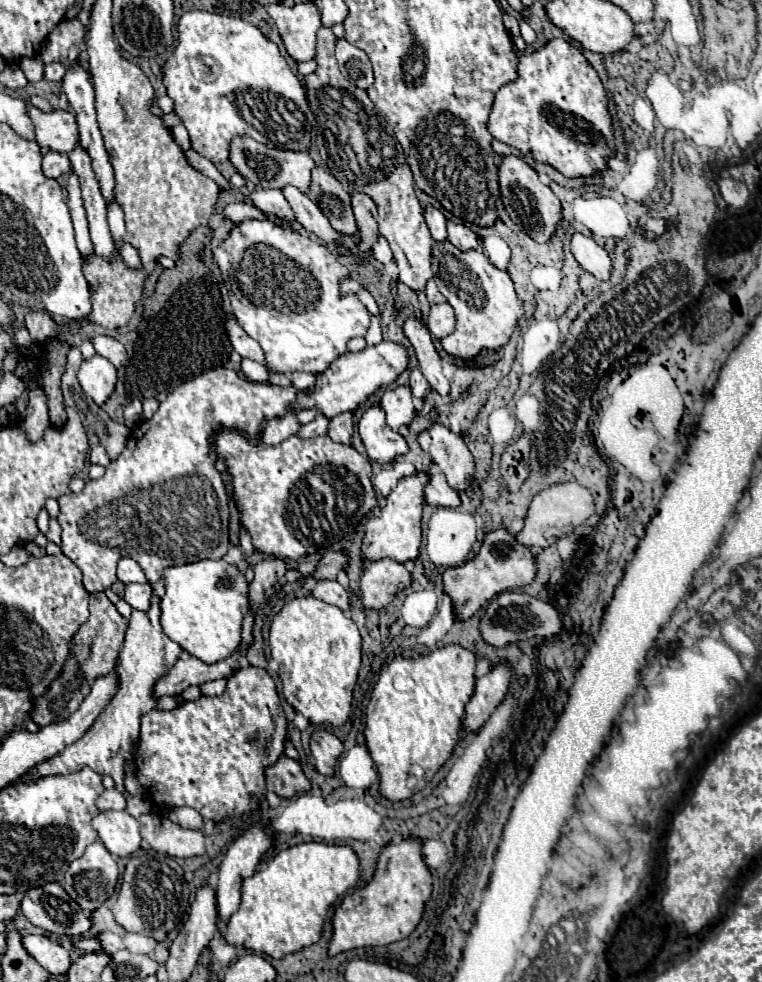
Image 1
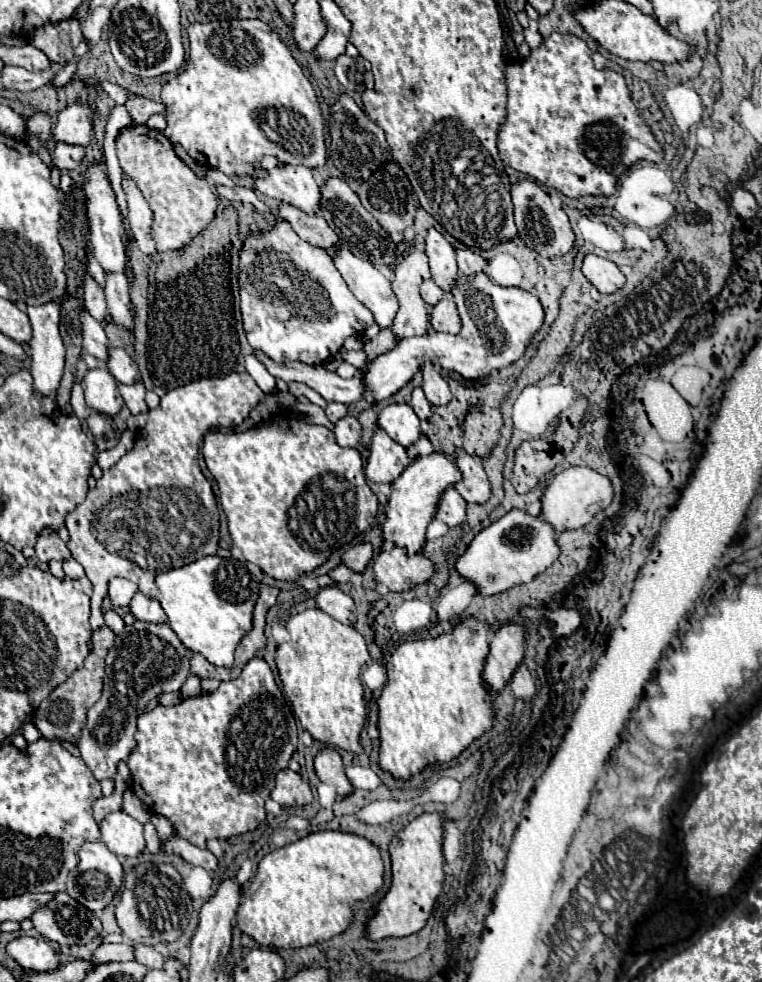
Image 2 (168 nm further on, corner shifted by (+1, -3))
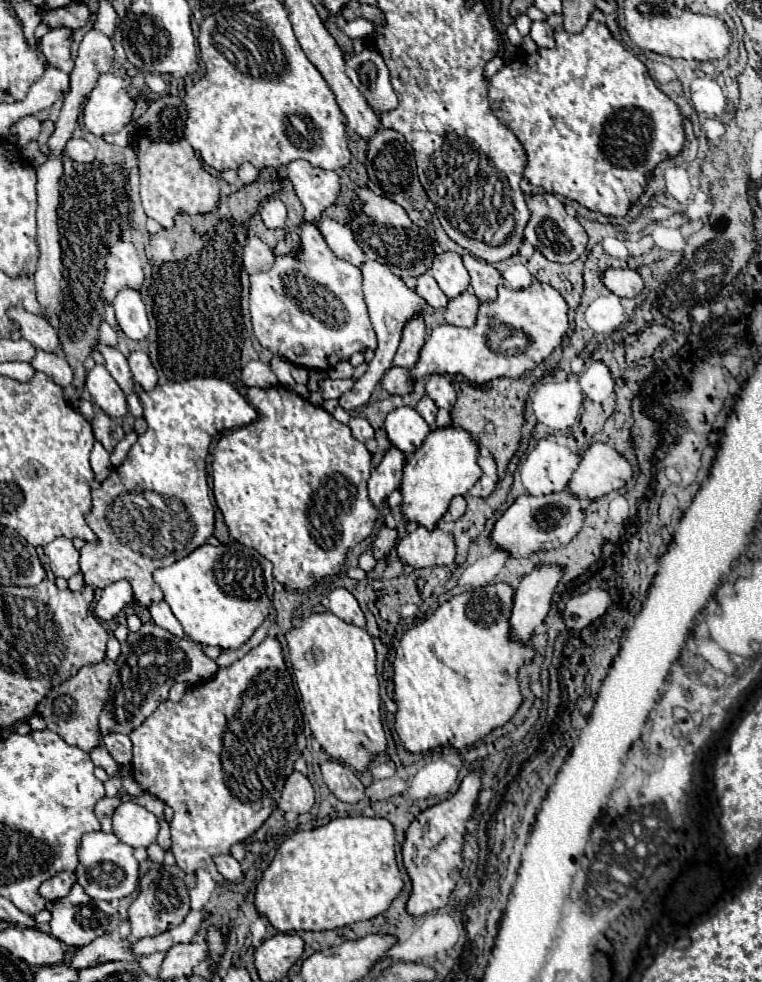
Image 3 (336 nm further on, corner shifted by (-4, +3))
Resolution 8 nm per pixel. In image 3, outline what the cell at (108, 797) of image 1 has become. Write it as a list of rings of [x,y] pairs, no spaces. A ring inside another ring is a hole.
[[[102,797],[98,803],[96,803],[96,817],[98,821],[102,823],[102,831],[104,833],[110,833],[112,831],[112,813],[116,811],[116,807],[120,805],[120,799],[118,797]]]

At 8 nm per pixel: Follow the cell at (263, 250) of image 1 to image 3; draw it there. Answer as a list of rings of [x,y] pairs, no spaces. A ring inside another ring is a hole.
[[[302,221],[300,223],[300,245],[298,245],[298,251],[292,251],[288,255],[282,255],[282,257],[276,257],[274,259],[274,265],[270,271],[262,271],[262,273],[254,273],[250,275],[250,315],[252,315],[252,327],[254,327],[254,335],[258,337],[260,345],[268,351],[272,351],[274,355],[278,357],[284,357],[288,359],[290,363],[294,365],[302,365],[306,369],[330,369],[334,367],[338,361],[346,361],[352,357],[352,353],[356,351],[366,351],[368,347],[376,347],[376,333],[372,329],[372,323],[370,323],[370,317],[366,313],[366,303],[364,303],[364,295],[362,295],[362,277],[360,277],[360,269],[354,267],[354,265],[348,265],[346,261],[340,261],[328,247],[326,247],[326,241],[322,237],[322,233],[318,231],[318,227],[314,223],[308,223],[308,221]]]

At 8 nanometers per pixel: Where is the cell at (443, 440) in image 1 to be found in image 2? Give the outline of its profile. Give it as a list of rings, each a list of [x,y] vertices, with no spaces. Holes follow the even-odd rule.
[[[457,449],[457,467],[463,473],[463,479],[455,485],[459,495],[463,495],[467,503],[487,503],[491,497],[491,485],[481,461],[467,455],[463,449]]]

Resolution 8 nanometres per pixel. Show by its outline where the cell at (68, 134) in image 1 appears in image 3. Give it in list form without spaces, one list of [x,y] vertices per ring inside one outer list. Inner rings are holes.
[[[100,75],[96,87],[86,99],[86,105],[80,109],[80,119],[88,133],[100,137],[124,129],[134,107],[126,85],[130,85],[130,79],[124,75]]]

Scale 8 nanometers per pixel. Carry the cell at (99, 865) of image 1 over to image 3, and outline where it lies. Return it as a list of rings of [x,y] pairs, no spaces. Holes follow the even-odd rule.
[[[84,833],[78,849],[80,865],[76,869],[78,883],[84,887],[84,893],[92,899],[118,901],[128,897],[138,883],[138,861],[134,859],[134,849],[122,843],[114,833]]]

